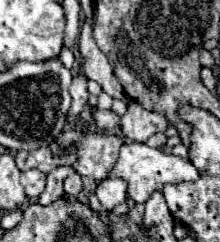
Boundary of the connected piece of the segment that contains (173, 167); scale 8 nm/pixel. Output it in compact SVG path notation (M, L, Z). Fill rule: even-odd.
M124 143L118 153L118 161L112 169L114 177L120 177L128 183L128 197L134 203L144 203L152 195L152 189L162 189L166 183L180 183L180 181L196 181L198 173L196 167L182 157L176 157L172 153L164 153L160 149L152 149L144 143Z

